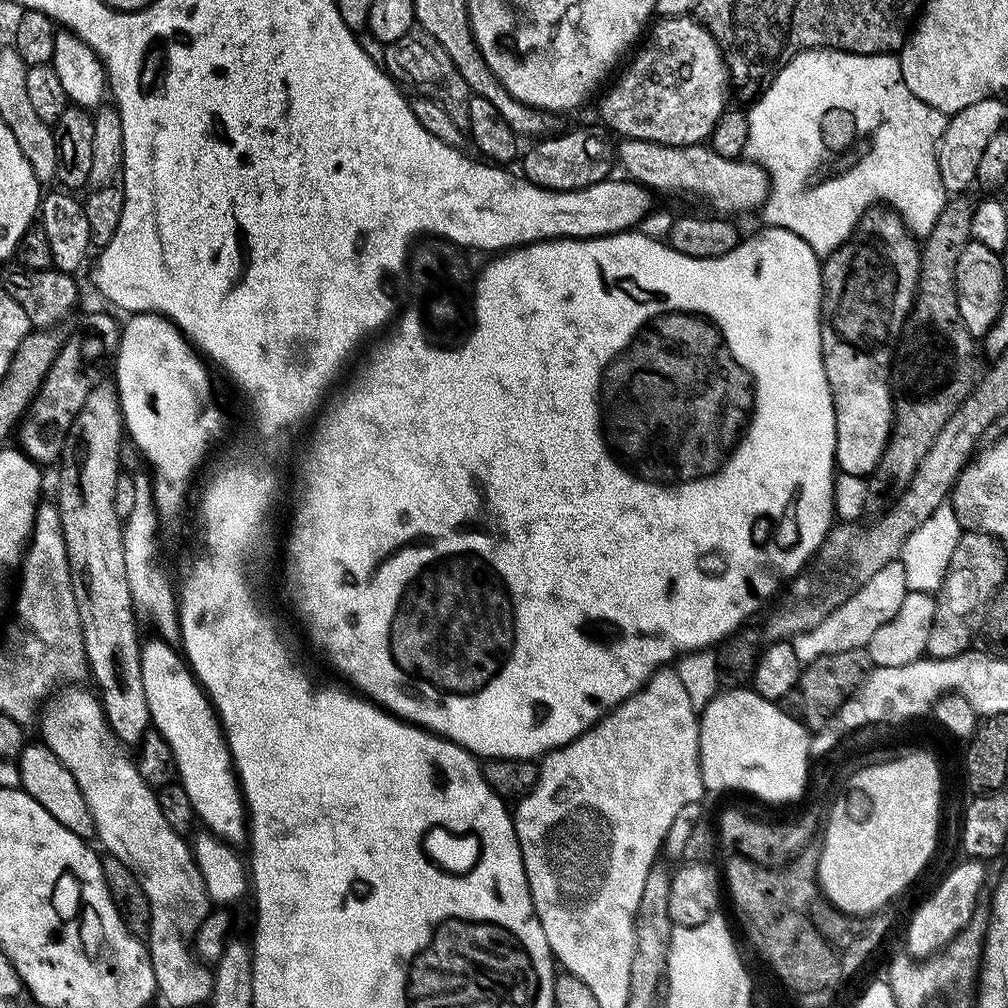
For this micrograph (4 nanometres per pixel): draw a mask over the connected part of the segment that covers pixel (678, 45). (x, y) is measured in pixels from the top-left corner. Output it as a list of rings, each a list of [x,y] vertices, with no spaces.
[[[691,15],[660,18],[651,28],[652,37],[643,41],[644,49],[629,62],[628,69],[616,81],[611,81],[612,89],[600,104],[600,116],[620,138],[658,142],[666,146],[695,146],[699,140],[707,141],[714,130],[714,122],[718,122],[729,103],[728,68],[724,65],[718,42],[699,19]]]

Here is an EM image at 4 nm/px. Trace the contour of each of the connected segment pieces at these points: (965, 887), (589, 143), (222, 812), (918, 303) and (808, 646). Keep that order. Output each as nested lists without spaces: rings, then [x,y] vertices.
[[[971,858],[963,861],[957,868],[952,868],[940,880],[940,885],[933,890],[920,904],[920,909],[912,916],[908,924],[908,952],[912,958],[931,958],[960,935],[960,932],[970,922],[976,909],[976,903],[982,899],[980,892],[984,888],[984,868],[981,861]]]
[[[568,132],[565,136],[561,134],[552,134],[547,138],[541,139],[524,156],[523,179],[538,185],[539,188],[545,188],[551,192],[573,192],[579,188],[585,188],[591,184],[597,184],[603,180],[609,179],[608,172],[614,168],[614,148],[607,144],[600,136],[595,136],[592,132]]]
[[[158,636],[141,645],[140,661],[151,725],[166,738],[174,754],[178,782],[186,790],[197,819],[212,835],[240,846],[248,838],[247,809],[228,742],[207,693],[200,687],[183,655]]]
[[[964,198],[949,199],[945,203],[942,214],[938,214],[938,222],[934,222],[934,230],[930,230],[930,234],[923,237],[919,245],[920,280],[916,283],[916,301],[913,302],[912,309],[904,319],[904,327],[900,329],[892,362],[892,433],[888,436],[886,450],[882,450],[882,458],[878,466],[866,480],[868,493],[864,496],[864,508],[872,512],[871,514],[883,512],[906,490],[922,458],[926,458],[930,446],[934,446],[938,434],[942,434],[942,426],[950,422],[958,406],[972,391],[974,381],[977,379],[976,348],[978,352],[978,344],[970,334],[970,330],[966,330],[966,322],[962,322],[956,293],[958,258],[973,239],[972,210],[973,205],[967,204]]]
[[[899,559],[891,560],[886,566],[882,566],[882,570],[878,570],[878,574],[874,574],[874,578],[866,581],[856,593],[847,596],[842,606],[826,614],[826,618],[822,618],[818,626],[793,636],[790,642],[794,646],[794,654],[798,654],[801,665],[805,665],[826,654],[863,649],[870,642],[870,638],[874,638],[876,631],[886,626],[886,622],[894,618],[894,614],[898,614],[898,609],[901,608],[908,594],[906,570],[900,565]]]

